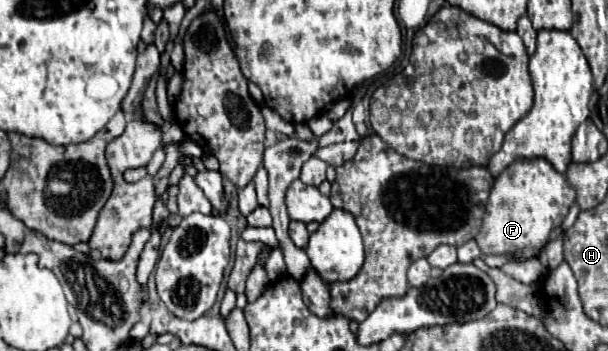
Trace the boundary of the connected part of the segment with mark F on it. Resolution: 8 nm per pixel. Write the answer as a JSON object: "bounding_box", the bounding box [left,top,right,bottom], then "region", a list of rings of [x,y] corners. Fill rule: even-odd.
{"bounding_box":[475,159,575,259],"region":[[[519,159],[495,179],[483,225],[475,241],[485,255],[521,253],[521,259],[537,257],[547,243],[549,231],[561,225],[573,203],[575,189],[567,183],[565,175],[551,167],[551,163],[545,159]]]}

